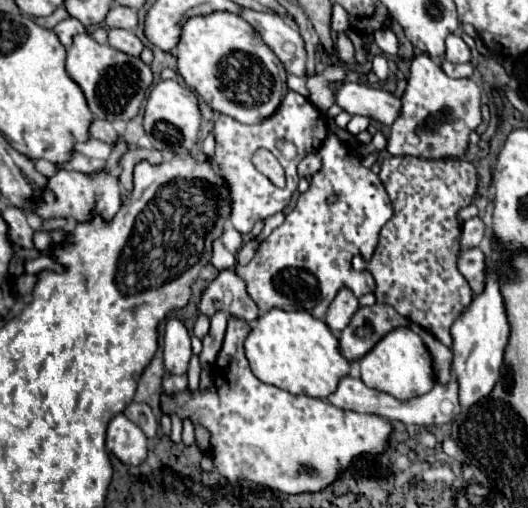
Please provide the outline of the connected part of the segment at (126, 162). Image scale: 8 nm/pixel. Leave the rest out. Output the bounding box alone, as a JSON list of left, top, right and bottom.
[119,148,161,194]

